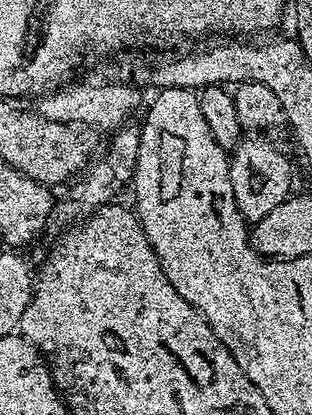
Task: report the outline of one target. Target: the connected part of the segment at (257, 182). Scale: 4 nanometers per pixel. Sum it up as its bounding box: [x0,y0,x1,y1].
[229,134,293,226]

